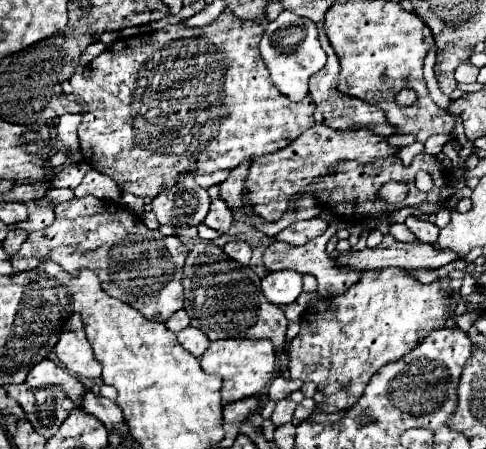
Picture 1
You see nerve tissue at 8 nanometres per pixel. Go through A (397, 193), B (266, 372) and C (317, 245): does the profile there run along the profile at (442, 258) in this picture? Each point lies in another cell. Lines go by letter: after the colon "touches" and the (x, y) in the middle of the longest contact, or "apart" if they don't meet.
A: apart
B: apart
C: touches (347, 266)

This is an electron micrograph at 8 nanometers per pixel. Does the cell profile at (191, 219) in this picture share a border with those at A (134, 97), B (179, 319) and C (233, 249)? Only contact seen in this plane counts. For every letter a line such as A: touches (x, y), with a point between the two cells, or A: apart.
A: touches (164, 189)
B: apart
C: apart

